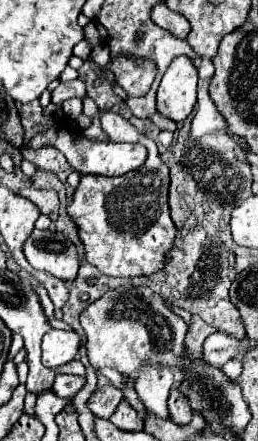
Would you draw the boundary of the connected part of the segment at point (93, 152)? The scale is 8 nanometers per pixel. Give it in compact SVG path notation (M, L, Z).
M58 120L50 130L42 132L42 134L36 134L32 140L30 140L30 148L38 148L38 146L44 146L44 144L50 144L50 146L56 146L64 156L66 160L72 164L74 170L82 172L82 174L104 174L104 176L122 176L126 172L132 172L132 170L138 170L144 160L146 160L146 146L142 144L130 144L130 142L98 142L98 140L88 140L84 136L76 136L76 130L72 130L72 126L68 128L68 122L64 120Z

